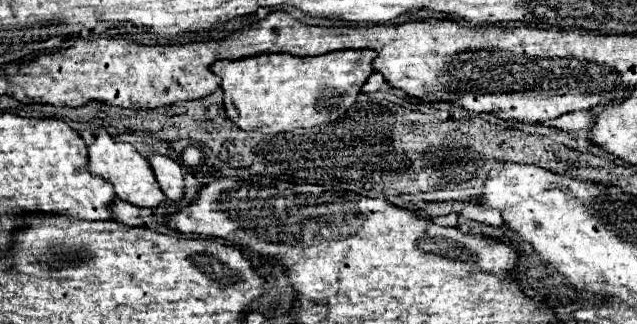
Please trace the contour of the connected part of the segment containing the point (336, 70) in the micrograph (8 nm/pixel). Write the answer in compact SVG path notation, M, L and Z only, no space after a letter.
M361 49L361 51L331 51L325 55L315 57L293 57L289 53L269 53L269 55L255 55L245 57L239 61L215 61L209 69L221 77L223 89L223 107L225 115L243 131L261 131L269 135L293 131L297 127L317 127L321 123L331 123L339 119L357 99L363 83L373 73L371 61L375 59L375 51Z

